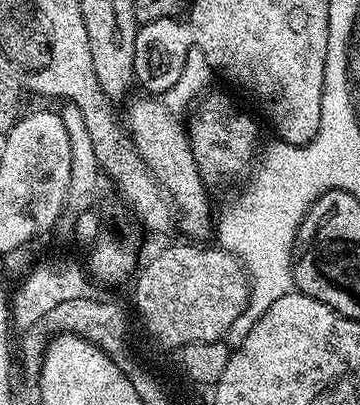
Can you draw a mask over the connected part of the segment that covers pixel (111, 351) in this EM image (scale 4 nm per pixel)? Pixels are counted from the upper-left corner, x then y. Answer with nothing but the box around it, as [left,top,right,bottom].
[29,297,146,389]

